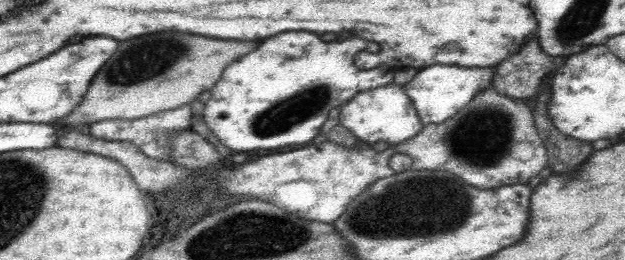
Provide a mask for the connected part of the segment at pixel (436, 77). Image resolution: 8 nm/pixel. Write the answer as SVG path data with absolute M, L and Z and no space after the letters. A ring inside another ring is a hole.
M430 65L426 69L420 69L420 73L402 85L406 95L410 97L418 119L424 125L436 125L444 123L446 119L454 117L460 109L464 109L472 97L482 91L490 89L492 85L492 67L482 67L482 69L468 69L468 67L454 67L454 65Z

